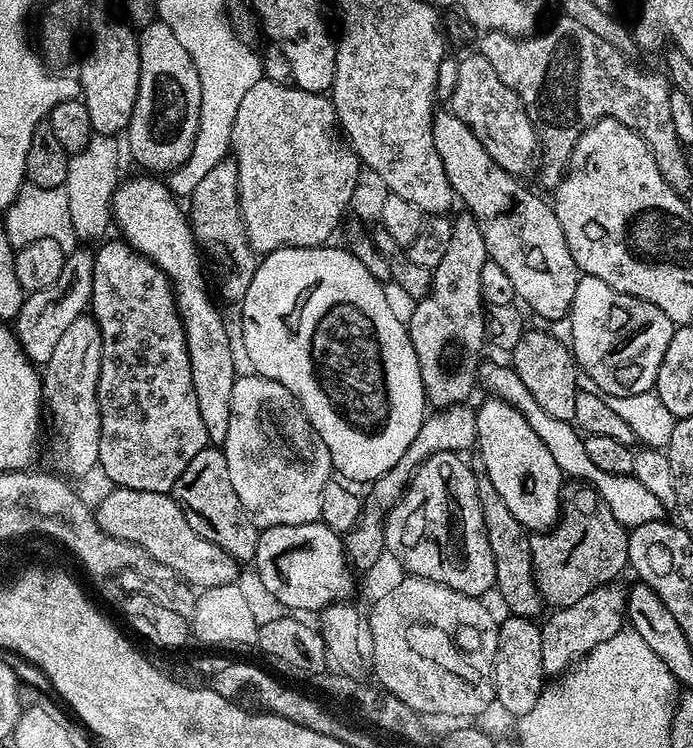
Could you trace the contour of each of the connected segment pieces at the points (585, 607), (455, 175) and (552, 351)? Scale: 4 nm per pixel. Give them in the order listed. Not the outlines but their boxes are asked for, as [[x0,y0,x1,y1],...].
[[540,583,626,678],[432,110,581,320],[510,330,578,422]]

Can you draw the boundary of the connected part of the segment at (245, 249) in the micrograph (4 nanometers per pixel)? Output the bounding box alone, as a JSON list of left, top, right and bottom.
[186,159,258,302]

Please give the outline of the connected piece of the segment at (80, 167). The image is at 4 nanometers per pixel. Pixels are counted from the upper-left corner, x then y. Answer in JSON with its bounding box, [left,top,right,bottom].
[64,134,120,239]

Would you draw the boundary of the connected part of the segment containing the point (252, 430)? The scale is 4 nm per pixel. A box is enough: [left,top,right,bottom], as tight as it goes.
[222,375,334,530]

